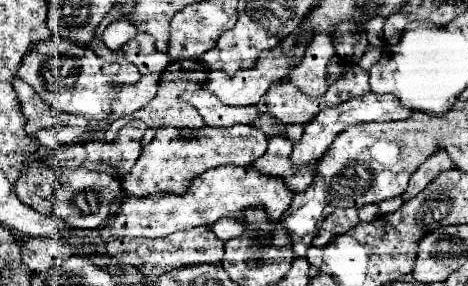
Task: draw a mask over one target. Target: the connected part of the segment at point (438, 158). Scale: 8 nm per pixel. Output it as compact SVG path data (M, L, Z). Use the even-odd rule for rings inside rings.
M438 149L438 151L432 153L432 155L418 167L418 171L412 175L412 179L410 179L410 183L408 183L408 189L406 189L406 193L402 195L402 199L408 201L408 199L416 197L432 179L436 179L440 173L450 171L450 169L452 169L452 161L450 161L448 153L446 153L444 149Z

